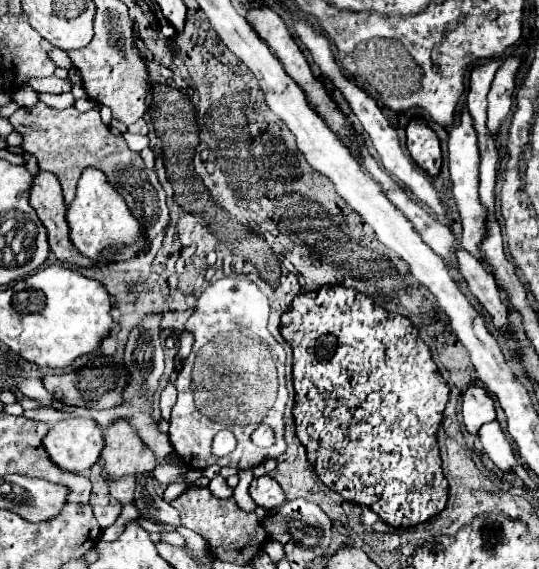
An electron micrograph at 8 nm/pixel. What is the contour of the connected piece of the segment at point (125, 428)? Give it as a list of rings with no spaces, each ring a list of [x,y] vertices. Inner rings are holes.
[[[114,421],[104,433],[104,473],[108,481],[116,481],[124,475],[136,475],[138,471],[154,469],[158,465],[150,449],[140,441],[136,431],[124,421]]]

